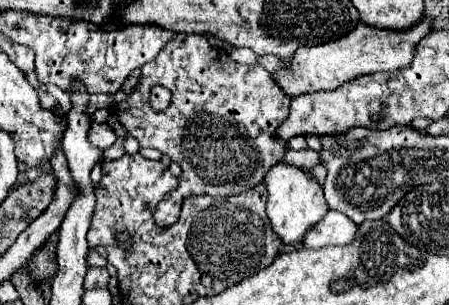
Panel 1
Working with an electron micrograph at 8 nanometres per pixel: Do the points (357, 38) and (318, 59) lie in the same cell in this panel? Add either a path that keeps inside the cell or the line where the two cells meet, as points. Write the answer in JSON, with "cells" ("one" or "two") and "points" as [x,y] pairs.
{"cells":"one","points":[[339,56]]}

